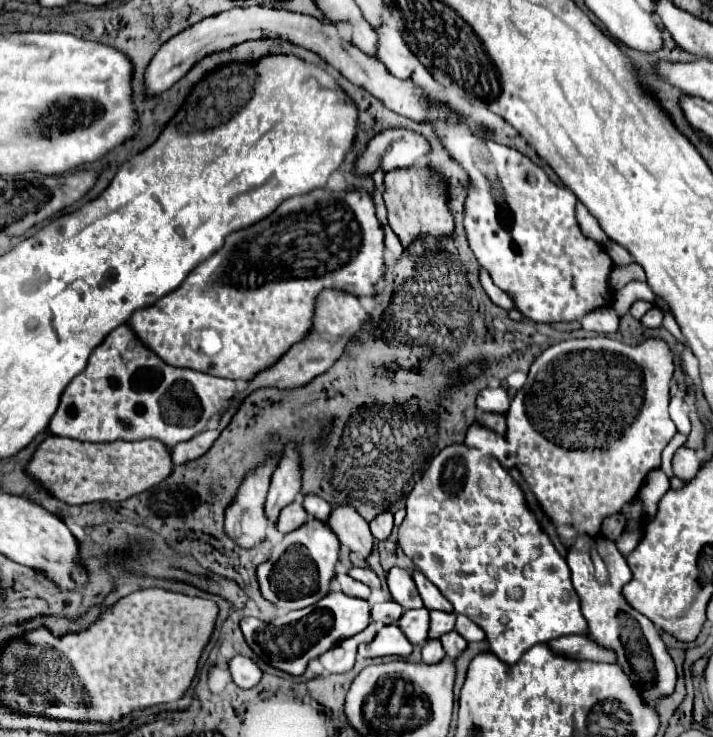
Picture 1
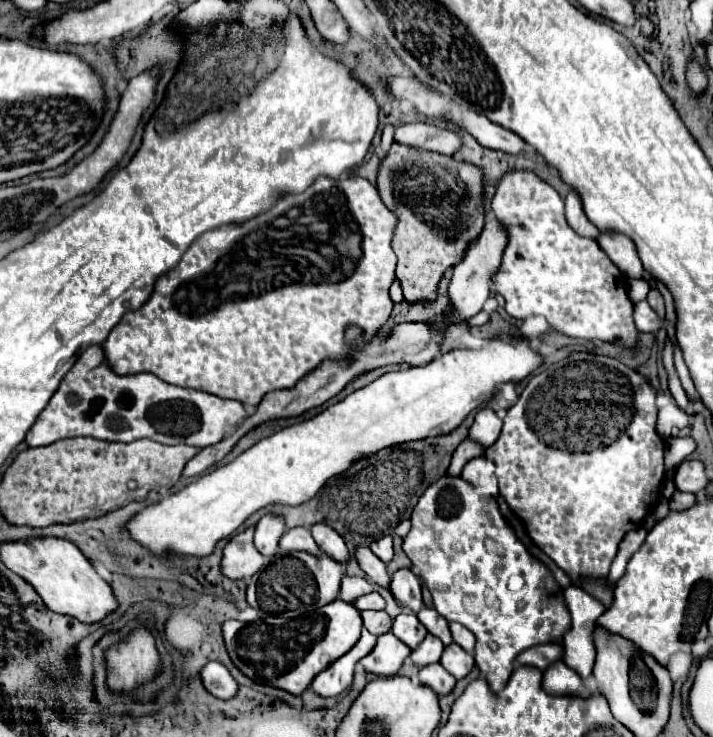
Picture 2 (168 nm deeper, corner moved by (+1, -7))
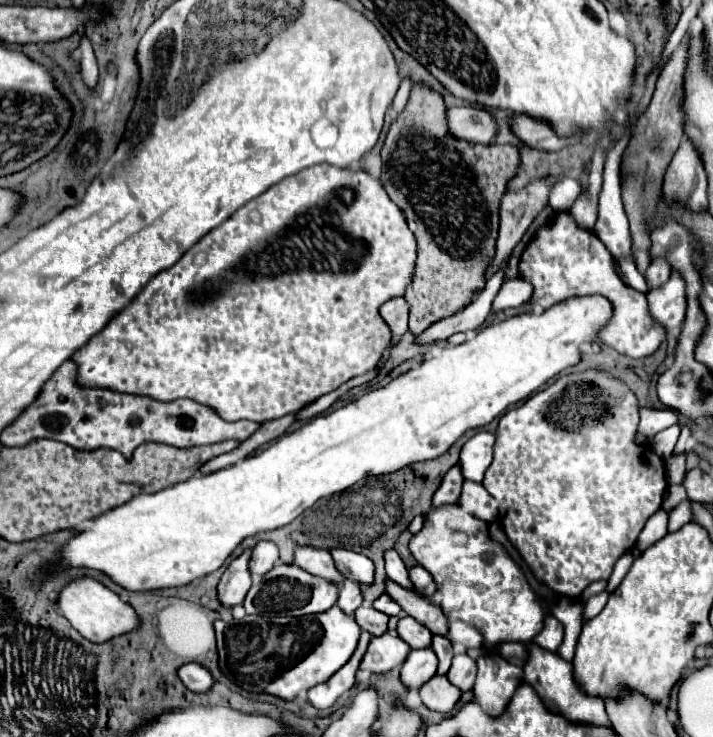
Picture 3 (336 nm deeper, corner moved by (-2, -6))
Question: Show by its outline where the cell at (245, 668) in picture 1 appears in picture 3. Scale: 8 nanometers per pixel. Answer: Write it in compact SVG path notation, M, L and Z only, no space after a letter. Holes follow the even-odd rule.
M185 664L179 670L179 678L183 680L183 684L193 690L193 692L207 692L213 688L215 678L209 672L209 668L205 668L203 664Z

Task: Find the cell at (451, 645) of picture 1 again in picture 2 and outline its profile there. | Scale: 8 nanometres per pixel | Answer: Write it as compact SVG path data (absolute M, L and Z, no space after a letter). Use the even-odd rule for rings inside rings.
M452 643L444 649L440 663L442 663L442 667L448 669L448 673L452 677L464 679L474 667L474 657L470 653L466 653L462 647L458 647L456 643Z

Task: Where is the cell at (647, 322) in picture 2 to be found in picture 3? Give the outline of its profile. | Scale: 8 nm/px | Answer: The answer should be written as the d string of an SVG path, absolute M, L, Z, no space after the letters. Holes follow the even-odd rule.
M671 274L665 288L647 292L649 316L665 330L673 330L683 324L685 318L685 282L679 274Z

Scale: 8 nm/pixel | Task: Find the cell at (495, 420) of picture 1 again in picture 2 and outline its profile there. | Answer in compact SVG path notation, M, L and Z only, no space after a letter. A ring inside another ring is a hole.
M470 439L462 441L462 443L458 445L458 449L454 451L452 463L450 463L450 467L448 467L446 473L450 473L450 477L458 477L460 471L462 471L462 467L466 465L466 461L470 461L470 459L474 459L474 457L480 457L480 455L482 455L480 445L474 445L474 441L470 441Z

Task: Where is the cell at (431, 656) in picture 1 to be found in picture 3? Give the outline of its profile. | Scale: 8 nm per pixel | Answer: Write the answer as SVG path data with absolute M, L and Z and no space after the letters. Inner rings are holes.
M435 674L431 680L427 680L421 686L419 694L427 708L437 710L437 712L451 712L461 696L461 690L453 686L445 676Z

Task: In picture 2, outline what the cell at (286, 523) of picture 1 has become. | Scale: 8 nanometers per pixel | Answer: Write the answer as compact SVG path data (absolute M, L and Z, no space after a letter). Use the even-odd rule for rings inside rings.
M296 527L288 529L282 539L280 539L280 549L290 553L290 551L304 551L304 553L314 553L314 557L320 557L322 551L318 549L316 541L312 539L310 531L306 527Z

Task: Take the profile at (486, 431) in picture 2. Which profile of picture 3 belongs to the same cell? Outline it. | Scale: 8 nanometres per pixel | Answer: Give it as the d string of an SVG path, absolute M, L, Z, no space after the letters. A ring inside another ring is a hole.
M481 430L465 442L465 446L461 450L461 458L459 458L465 480L473 480L473 482L483 480L483 474L493 460L495 440L497 440L495 430L491 430L491 432Z

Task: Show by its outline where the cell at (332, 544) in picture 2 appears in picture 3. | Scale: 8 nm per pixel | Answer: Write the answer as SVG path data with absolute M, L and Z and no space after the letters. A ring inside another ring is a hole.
M331 548L331 556L335 560L335 568L347 576L349 580L355 580L359 584L371 584L373 582L373 562L357 552L351 552L347 548Z

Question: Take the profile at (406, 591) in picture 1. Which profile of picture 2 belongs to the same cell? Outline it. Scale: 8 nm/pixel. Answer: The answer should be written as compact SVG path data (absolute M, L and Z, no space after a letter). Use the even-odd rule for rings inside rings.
M398 569L392 577L390 591L392 591L398 605L408 607L414 613L418 613L424 607L424 603L422 603L422 583L412 569Z

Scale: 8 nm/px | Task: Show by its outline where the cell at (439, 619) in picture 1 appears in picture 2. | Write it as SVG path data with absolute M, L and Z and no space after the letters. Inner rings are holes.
M428 635L428 637L418 645L418 649L412 651L410 659L412 659L412 663L414 663L416 667L420 667L420 665L432 665L432 663L438 663L438 661L440 661L442 651L444 651L442 641L438 641L438 637Z

